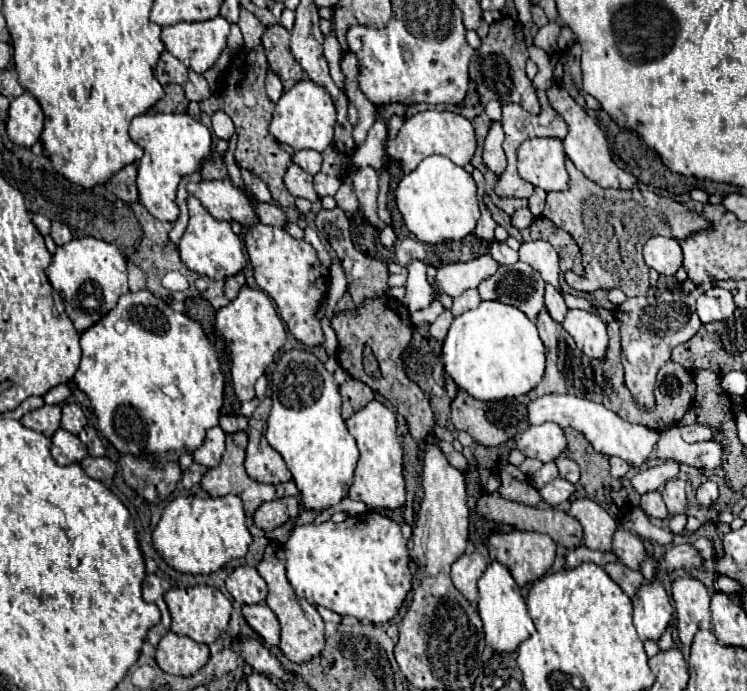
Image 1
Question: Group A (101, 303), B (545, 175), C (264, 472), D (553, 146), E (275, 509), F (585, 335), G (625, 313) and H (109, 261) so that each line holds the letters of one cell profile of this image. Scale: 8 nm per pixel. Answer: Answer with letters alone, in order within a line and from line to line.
A H
B D
C
E
F
G

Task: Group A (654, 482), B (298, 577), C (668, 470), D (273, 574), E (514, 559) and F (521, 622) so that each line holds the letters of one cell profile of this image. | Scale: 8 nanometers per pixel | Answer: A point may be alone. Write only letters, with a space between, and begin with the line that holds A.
A C
B
D
E
F

